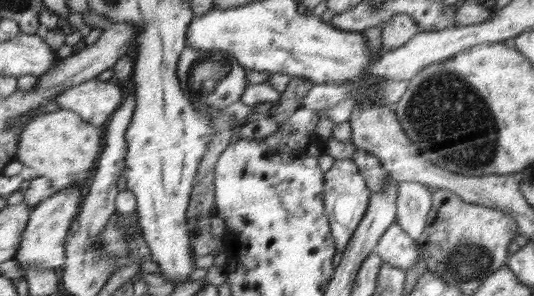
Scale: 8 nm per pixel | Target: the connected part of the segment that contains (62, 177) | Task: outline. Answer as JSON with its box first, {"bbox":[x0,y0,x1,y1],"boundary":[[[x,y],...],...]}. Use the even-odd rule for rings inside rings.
{"bbox":[19,108,105,210],"boundary":[[[60,108],[40,114],[20,131],[19,162],[33,168],[36,174],[24,185],[24,203],[31,210],[72,184],[88,188],[103,149],[105,126],[87,124],[81,117],[73,110]]]}

